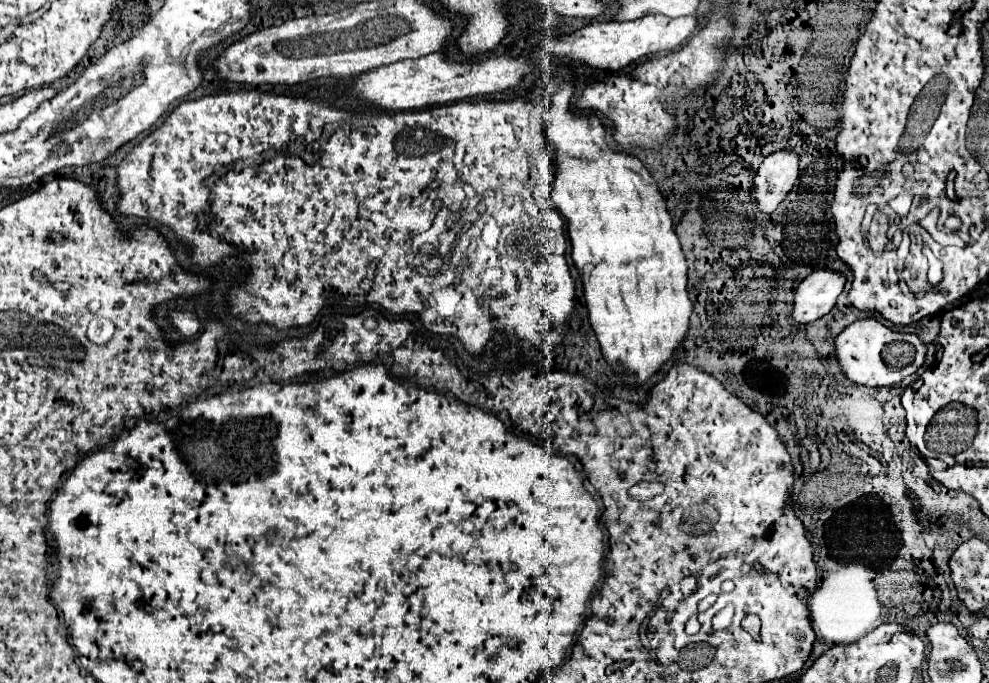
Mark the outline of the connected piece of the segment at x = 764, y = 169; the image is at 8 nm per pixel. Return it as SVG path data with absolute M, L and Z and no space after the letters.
M782 148L766 156L754 178L752 192L752 200L758 204L760 212L774 212L796 184L798 174L800 154L796 154L792 148Z

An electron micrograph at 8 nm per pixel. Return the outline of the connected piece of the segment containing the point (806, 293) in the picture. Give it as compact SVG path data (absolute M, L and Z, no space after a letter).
M814 270L802 280L794 296L792 318L798 324L808 324L836 306L836 298L844 290L846 276L838 270Z

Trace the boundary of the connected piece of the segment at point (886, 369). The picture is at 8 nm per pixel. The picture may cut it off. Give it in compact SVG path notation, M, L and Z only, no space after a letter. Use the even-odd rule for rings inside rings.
M870 316L870 318L862 318L862 320L856 320L852 322L842 334L836 336L836 356L840 360L840 366L842 366L842 372L854 382L854 384L864 384L864 386L892 386L892 384L898 384L902 382L906 376L914 374L922 364L924 364L924 358L926 358L926 350L928 350L928 344L924 344L920 340L920 336L916 334L902 334L902 332L896 332L888 326L884 326L878 318ZM890 342L908 342L916 348L916 354L914 354L914 362L908 364L906 368L894 368L890 364L886 364L882 360L882 350L886 344Z

